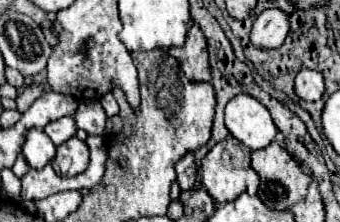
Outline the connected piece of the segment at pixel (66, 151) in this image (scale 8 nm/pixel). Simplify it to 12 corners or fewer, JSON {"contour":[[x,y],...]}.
{"contour":[[77,137],[57,147],[57,175],[75,177],[87,169],[89,149]]}

